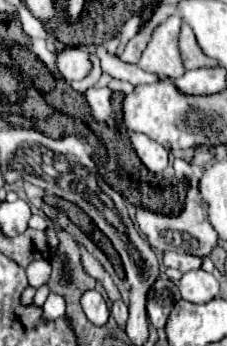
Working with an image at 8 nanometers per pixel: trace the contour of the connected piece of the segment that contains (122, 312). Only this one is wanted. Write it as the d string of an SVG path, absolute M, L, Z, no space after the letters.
M114 301L114 303L112 303L112 317L116 319L118 327L126 325L126 317L128 317L128 307L126 307L126 303L124 303L124 301Z

